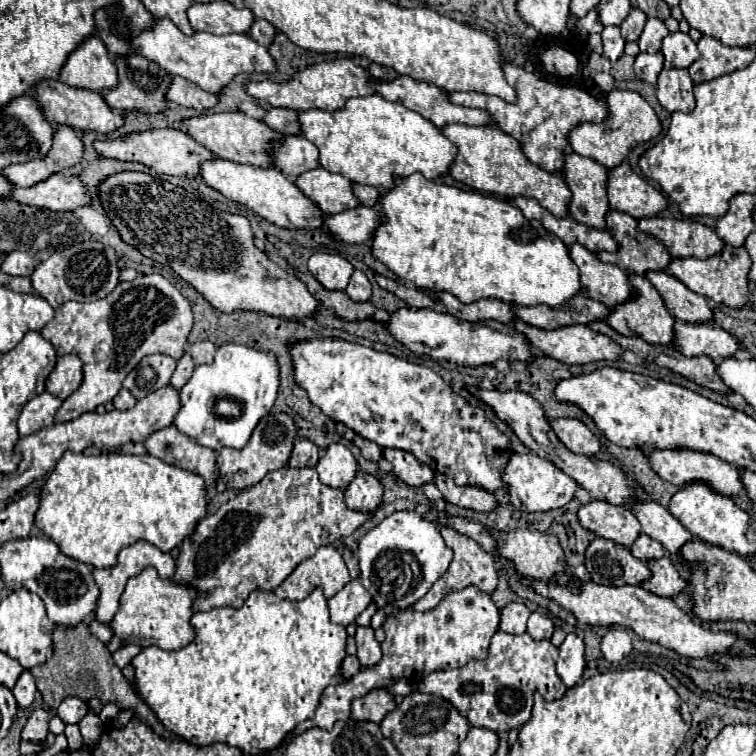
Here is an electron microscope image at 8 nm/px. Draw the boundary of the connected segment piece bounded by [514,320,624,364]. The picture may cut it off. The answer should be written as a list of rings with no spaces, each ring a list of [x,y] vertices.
[[[516,320],[514,328],[518,332],[522,332],[534,348],[542,350],[544,354],[548,354],[564,364],[588,364],[588,362],[598,362],[598,360],[620,360],[620,356],[624,354],[624,348],[620,348],[620,344],[616,344],[612,338],[608,338],[600,332],[594,332],[590,326],[582,326],[582,324],[564,326],[558,330],[540,330],[540,328],[524,324],[522,320]]]

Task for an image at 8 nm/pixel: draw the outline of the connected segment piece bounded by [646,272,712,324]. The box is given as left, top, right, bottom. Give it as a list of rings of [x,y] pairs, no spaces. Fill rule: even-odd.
[[[648,272],[646,278],[660,292],[666,308],[676,320],[690,324],[712,324],[712,308],[708,306],[704,296],[692,292],[680,280],[666,272]]]

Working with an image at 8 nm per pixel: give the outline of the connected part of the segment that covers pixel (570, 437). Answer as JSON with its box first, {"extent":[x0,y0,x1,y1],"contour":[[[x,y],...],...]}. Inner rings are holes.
{"extent":[552,418,600,456],"contour":[[[558,418],[552,422],[552,430],[560,438],[560,442],[572,450],[574,454],[582,456],[596,456],[600,452],[600,440],[590,432],[590,428],[574,418]]]}

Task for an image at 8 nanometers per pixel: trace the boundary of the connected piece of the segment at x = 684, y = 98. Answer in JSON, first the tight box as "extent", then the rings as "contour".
{"extent":[656,68,696,112],"contour":[[[670,68],[658,76],[656,96],[668,112],[692,112],[692,108],[696,106],[692,88],[694,84],[688,76],[688,70]]]}

